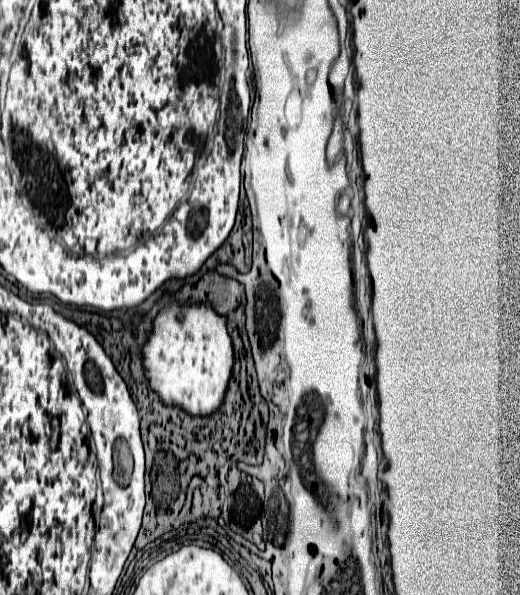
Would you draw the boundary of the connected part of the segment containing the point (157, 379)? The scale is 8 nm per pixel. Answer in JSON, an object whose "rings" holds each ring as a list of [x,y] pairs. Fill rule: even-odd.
{"rings":[[[173,300],[171,304],[163,306],[153,320],[153,328],[147,342],[141,348],[141,358],[149,388],[159,396],[165,406],[177,406],[189,416],[211,416],[223,406],[233,372],[235,352],[233,340],[227,332],[227,318],[217,314],[209,302],[179,304]]]}

